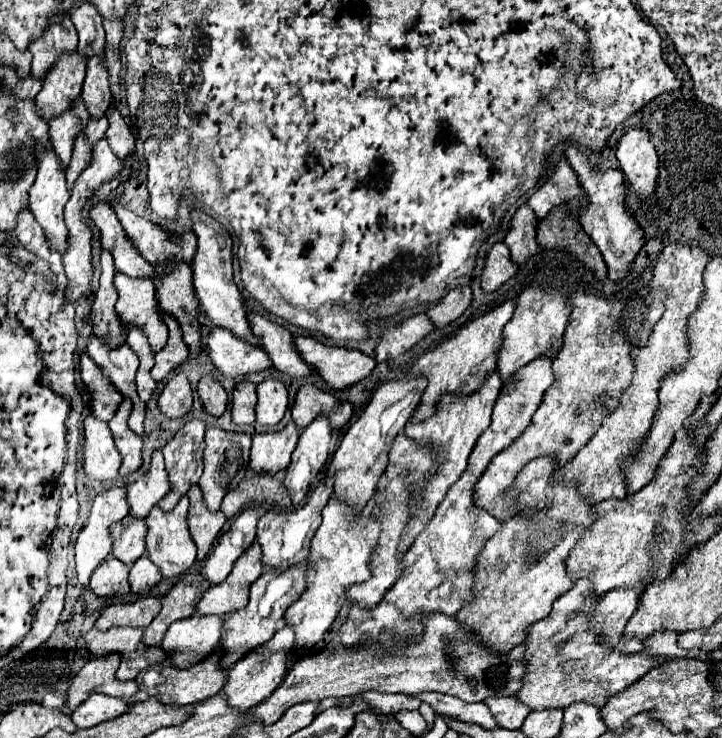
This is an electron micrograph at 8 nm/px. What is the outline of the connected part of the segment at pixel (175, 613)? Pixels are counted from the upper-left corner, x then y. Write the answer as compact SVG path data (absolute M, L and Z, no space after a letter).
M187 574L185 578L181 578L171 588L171 592L161 600L161 610L157 618L153 618L153 622L145 628L141 644L159 646L163 634L173 622L193 616L197 602L207 590L209 590L209 582L201 574Z

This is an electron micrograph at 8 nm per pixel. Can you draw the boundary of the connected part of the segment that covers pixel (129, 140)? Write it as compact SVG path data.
M109 110L109 130L105 136L111 150L119 156L119 160L125 160L135 152L135 138L129 132L129 126L121 118L119 110Z

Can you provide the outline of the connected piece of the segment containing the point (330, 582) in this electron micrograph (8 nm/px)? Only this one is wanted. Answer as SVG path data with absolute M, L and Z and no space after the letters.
M331 498L323 510L323 524L319 526L311 542L311 554L307 564L307 588L301 598L287 608L283 616L285 624L295 628L295 644L293 650L289 650L289 656L299 656L323 640L325 632L337 618L339 606L343 604L343 588L369 580L369 556L377 542L379 522L375 522L371 516L367 516L369 520L363 522L361 514L359 520L351 522L347 518L347 512L349 506L337 498Z

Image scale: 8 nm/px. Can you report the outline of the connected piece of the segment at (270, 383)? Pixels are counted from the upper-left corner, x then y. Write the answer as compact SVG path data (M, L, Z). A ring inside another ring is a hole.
M267 378L257 386L257 424L261 426L275 426L283 420L285 410L287 410L289 398L287 398L287 388L283 386L281 380Z

